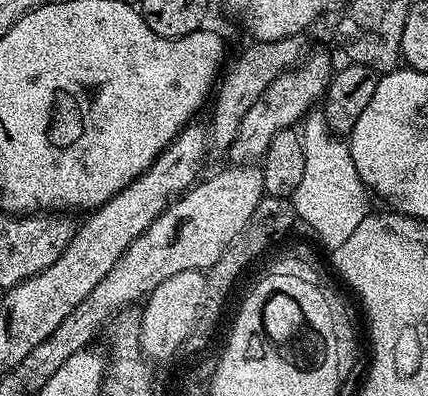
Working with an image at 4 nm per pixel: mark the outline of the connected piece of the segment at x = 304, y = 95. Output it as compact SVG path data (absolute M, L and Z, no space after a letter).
M315 52L309 56L302 61L301 66L282 72L261 94L261 98L253 102L253 107L245 113L245 118L241 118L237 138L233 138L225 153L226 159L231 159L228 161L232 165L262 161L264 154L269 150L269 142L273 142L273 134L286 128L295 128L326 96L333 75L331 56L327 52Z

